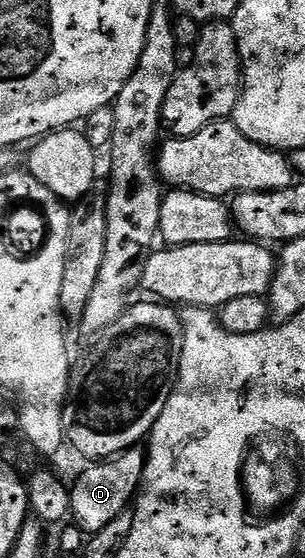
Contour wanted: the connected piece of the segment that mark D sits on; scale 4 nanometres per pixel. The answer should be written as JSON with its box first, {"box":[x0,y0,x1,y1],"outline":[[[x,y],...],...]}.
{"box":[71,448,146,536],"outline":[[[133,448],[115,454],[112,458],[93,461],[71,483],[72,513],[71,521],[91,536],[102,531],[102,528],[114,520],[119,513],[129,509],[140,489],[140,482],[144,479],[144,460],[146,454],[143,449]]]}

